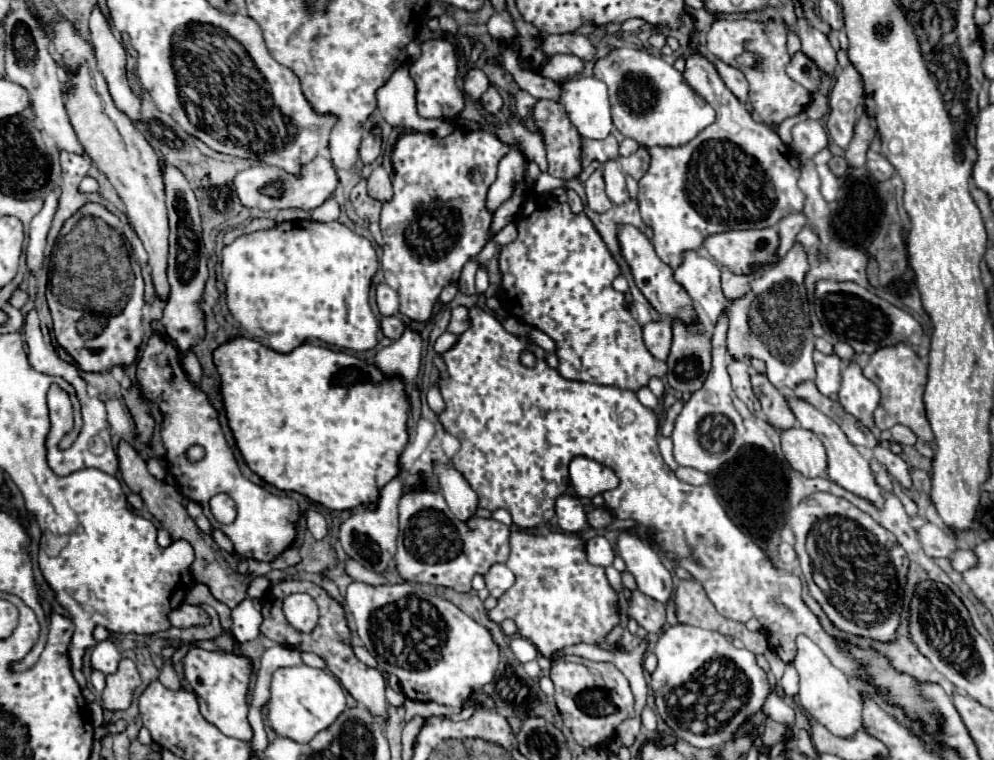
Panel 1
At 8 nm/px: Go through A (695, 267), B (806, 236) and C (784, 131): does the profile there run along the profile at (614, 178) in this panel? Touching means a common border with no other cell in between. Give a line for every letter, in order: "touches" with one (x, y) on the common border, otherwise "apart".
A: apart
B: apart
C: apart

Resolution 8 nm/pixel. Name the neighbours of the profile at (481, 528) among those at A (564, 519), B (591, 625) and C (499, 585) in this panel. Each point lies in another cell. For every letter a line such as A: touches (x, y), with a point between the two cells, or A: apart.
A: apart
B: touches (509, 547)
C: touches (492, 565)

